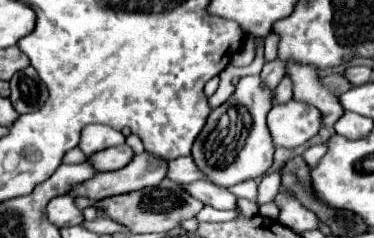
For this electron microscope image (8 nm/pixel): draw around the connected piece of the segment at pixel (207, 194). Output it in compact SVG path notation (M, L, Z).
M198 180L198 182L192 182L192 184L186 184L184 186L194 198L198 198L200 202L212 206L212 208L218 208L218 210L236 210L238 208L238 198L224 190L224 188L218 188L216 184L208 182L208 180Z

